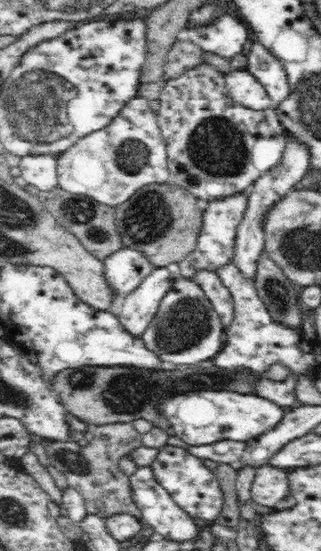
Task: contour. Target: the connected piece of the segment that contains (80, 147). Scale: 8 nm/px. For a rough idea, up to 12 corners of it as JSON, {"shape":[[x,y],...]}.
{"shape":[[132,98],[56,157],[58,186],[116,207],[170,180],[155,112]]}

